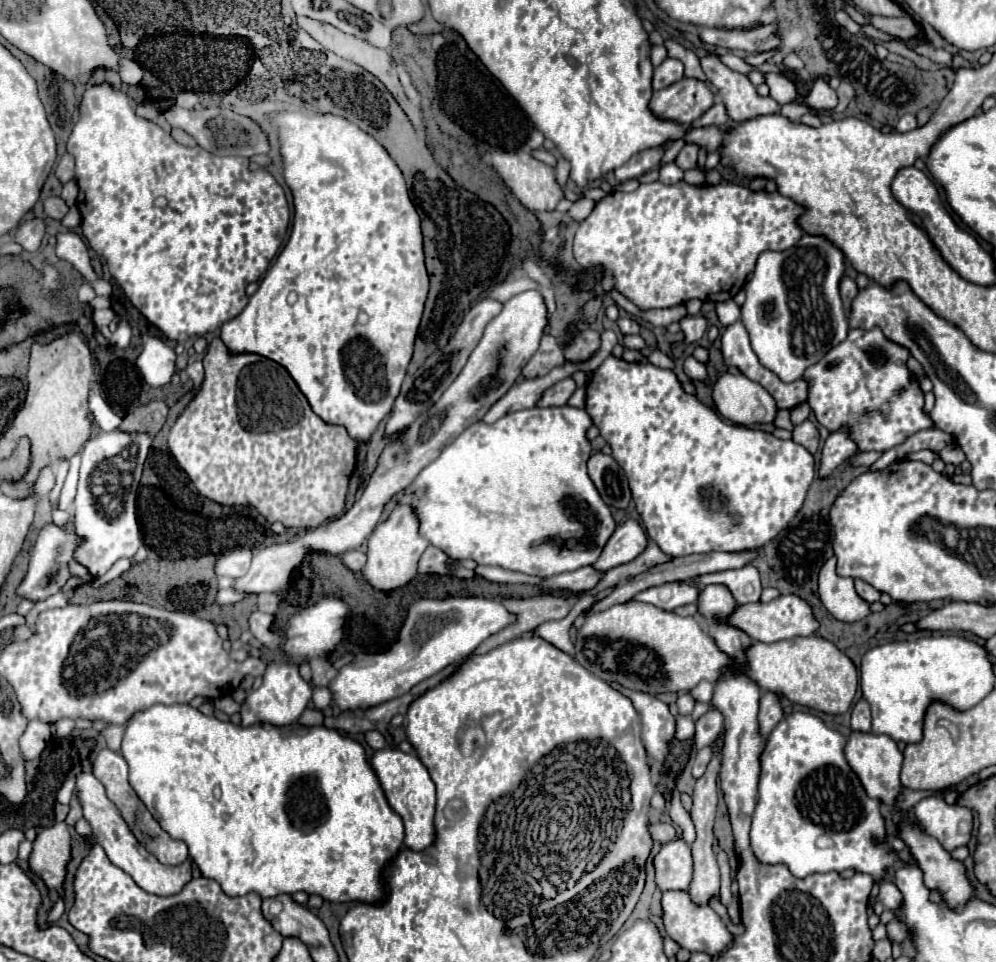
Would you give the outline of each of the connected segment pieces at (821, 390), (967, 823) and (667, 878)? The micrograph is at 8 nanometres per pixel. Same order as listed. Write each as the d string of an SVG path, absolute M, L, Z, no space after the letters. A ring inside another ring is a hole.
M879 328L873 330L849 330L845 342L833 346L817 364L805 370L805 380L809 382L809 406L815 412L819 424L827 430L837 430L841 424L849 424L851 438L857 442L859 450L889 450L897 444L903 444L911 434L931 428L931 418L923 412L923 392L911 380L911 374L905 366L909 350L893 344L883 336Z
M923 798L913 808L923 830L937 838L945 850L955 850L971 840L973 812L963 806L949 806L943 798Z
M683 838L661 846L653 860L655 882L659 890L685 890L691 884L693 860L691 848Z

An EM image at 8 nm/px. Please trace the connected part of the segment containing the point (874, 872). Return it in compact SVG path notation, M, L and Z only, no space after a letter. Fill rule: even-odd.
M793 712L773 728L761 754L759 798L751 826L751 850L759 862L781 862L797 878L805 878L815 872L841 872L845 868L855 868L857 872L871 874L875 880L883 876L885 868L895 864L895 854L889 854L889 846L885 842L881 804L865 794L861 782L857 784L857 774L851 770L843 754L845 742L847 740L839 732L827 728L817 716L805 712Z

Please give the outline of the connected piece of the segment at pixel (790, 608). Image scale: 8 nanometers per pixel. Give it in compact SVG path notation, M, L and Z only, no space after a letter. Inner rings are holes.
M787 594L787 596L779 596L775 600L771 600L769 604L757 602L757 604L745 604L745 606L737 606L737 610L733 610L733 614L729 614L729 622L733 622L733 626L737 626L737 630L745 630L745 634L749 634L749 638L753 642L779 642L779 640L789 640L789 638L797 638L797 636L811 636L817 630L817 620L811 614L811 608L807 606L805 600Z

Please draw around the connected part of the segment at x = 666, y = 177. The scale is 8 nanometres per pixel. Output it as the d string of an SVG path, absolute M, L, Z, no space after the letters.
M665 164L659 168L659 180L663 184L675 184L683 178L683 170L677 164Z

